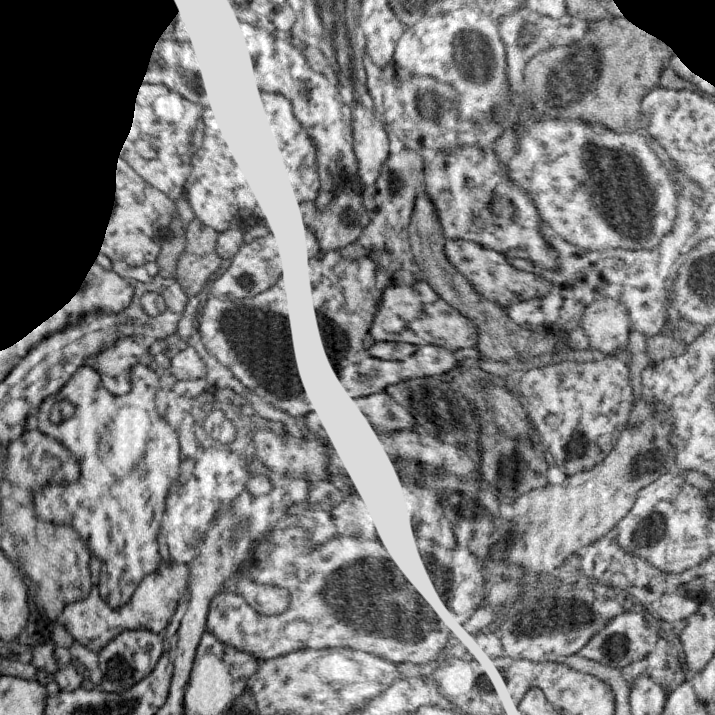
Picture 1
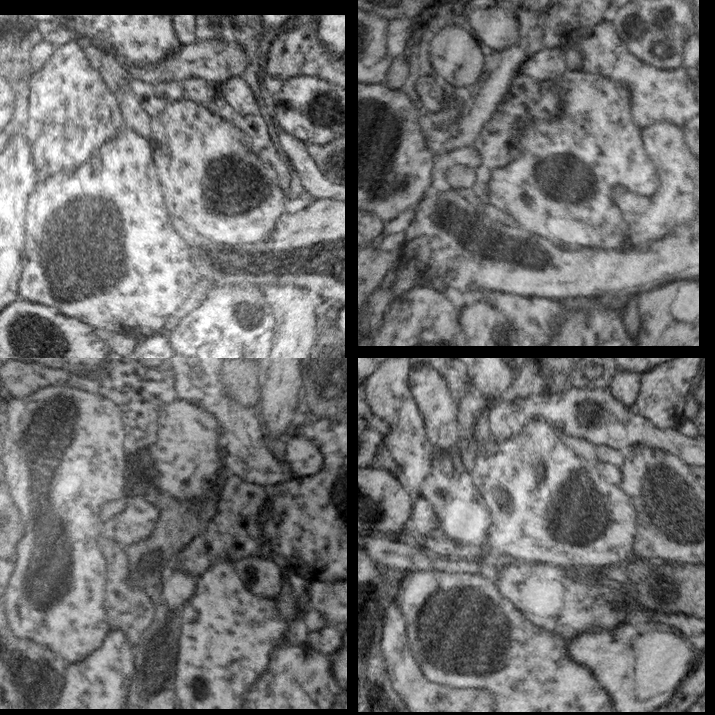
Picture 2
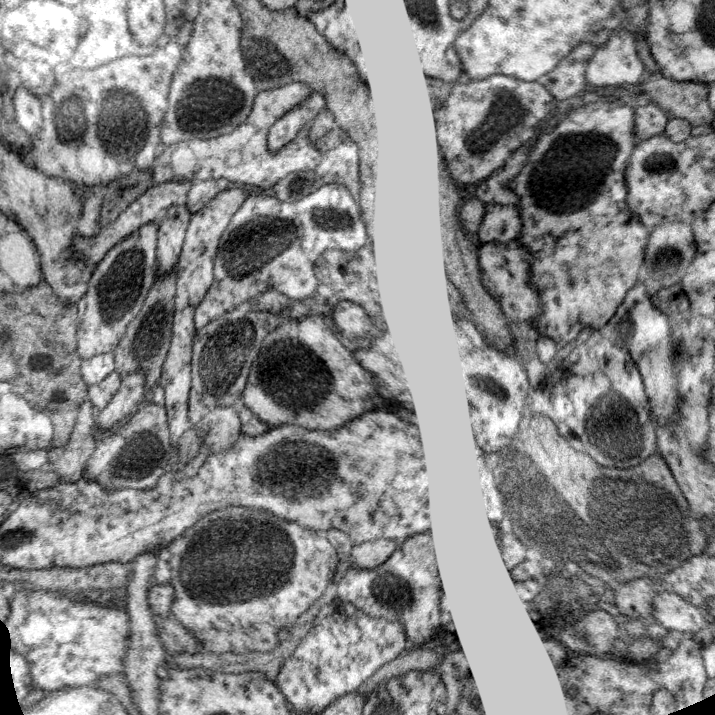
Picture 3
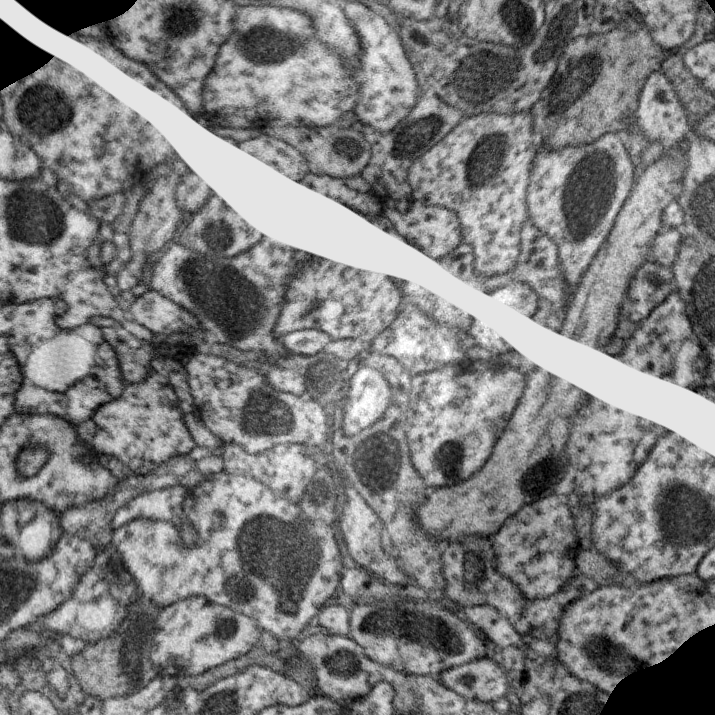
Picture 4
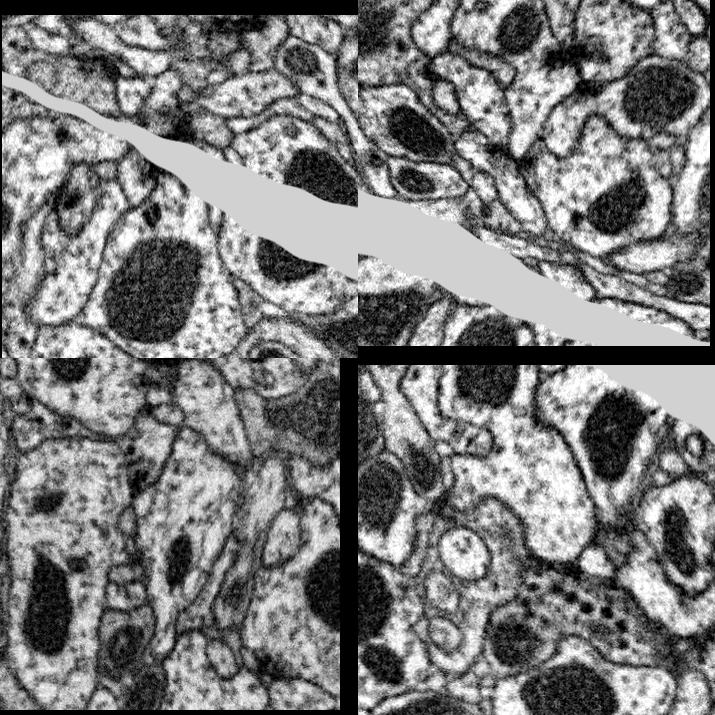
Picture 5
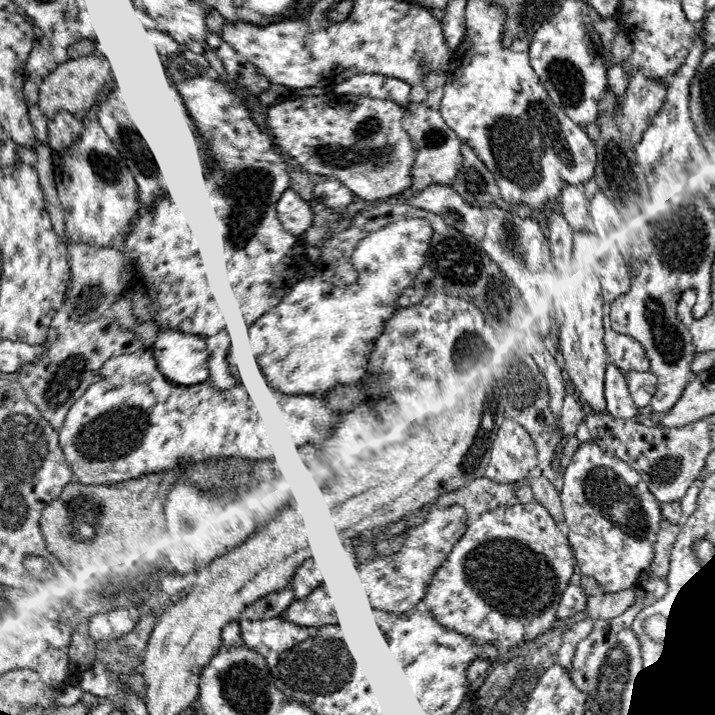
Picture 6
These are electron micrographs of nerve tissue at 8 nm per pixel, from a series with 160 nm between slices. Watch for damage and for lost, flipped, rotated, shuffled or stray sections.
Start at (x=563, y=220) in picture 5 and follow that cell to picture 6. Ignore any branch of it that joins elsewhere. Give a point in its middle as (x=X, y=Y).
(x=651, y=15)

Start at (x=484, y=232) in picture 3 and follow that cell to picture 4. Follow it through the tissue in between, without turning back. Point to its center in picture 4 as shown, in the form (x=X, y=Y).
(x=306, y=342)

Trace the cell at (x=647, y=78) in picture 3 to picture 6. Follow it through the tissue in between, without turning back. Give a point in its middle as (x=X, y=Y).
(x=72, y=86)

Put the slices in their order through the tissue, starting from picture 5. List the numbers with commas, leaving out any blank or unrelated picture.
5, 2, 1, 4, 6, 3

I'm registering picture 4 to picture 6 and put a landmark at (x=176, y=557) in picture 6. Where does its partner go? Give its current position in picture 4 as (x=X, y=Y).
(x=607, y=184)

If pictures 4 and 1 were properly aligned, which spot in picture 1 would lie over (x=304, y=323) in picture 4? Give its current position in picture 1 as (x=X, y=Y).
(x=373, y=345)

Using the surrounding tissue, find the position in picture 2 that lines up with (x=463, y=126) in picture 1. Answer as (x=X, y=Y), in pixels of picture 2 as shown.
(x=101, y=551)

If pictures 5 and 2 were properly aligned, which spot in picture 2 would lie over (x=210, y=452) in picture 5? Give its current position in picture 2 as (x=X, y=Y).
(x=201, y=404)

